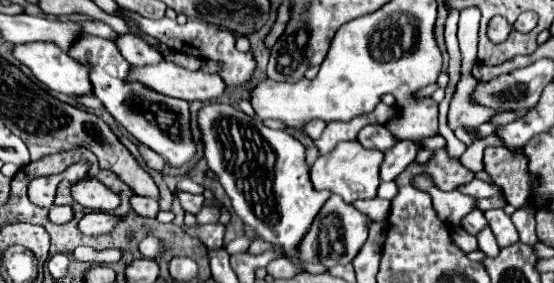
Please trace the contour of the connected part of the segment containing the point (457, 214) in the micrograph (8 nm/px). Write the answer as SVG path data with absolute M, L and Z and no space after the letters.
M424 175L416 177L416 185L420 185L420 189L430 193L432 207L434 207L438 219L444 221L448 227L460 227L460 217L464 217L464 213L470 213L474 209L472 197L462 195L458 191L444 193L444 191L436 189L432 185L432 181L428 181L428 177L424 177Z

